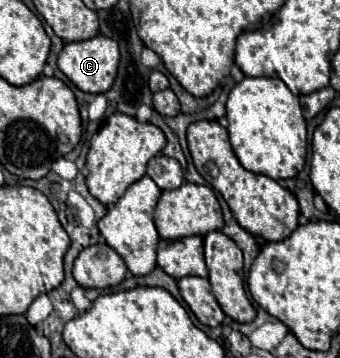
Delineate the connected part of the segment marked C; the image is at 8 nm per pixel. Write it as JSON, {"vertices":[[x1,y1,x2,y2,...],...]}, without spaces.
{"vertices":[[96,36,96,38,84,40,84,42,66,44,64,50,58,56,58,68,82,92,88,92,88,94,104,94,114,84,114,78,116,78,116,72,118,72,118,60,120,60,118,44,114,40,110,40,110,38,106,38,106,36]]}

